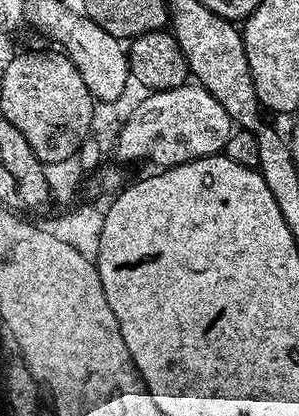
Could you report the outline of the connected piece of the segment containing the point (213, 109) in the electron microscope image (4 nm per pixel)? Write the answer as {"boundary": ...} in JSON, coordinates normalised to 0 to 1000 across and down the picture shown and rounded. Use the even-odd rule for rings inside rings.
{"boundary":[[[666,204],[585,209],[565,219],[512,219],[478,231],[468,250],[445,255],[431,286],[408,300],[381,341],[388,373],[415,392],[512,392],[512,404],[592,401],[676,377],[732,373],[746,365],[756,339],[773,329],[783,298],[753,262]]]}

